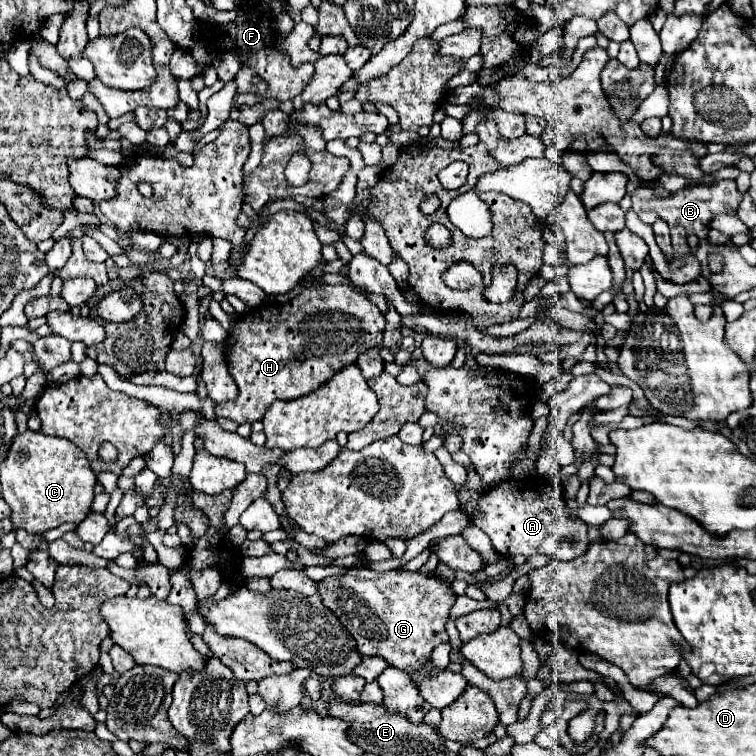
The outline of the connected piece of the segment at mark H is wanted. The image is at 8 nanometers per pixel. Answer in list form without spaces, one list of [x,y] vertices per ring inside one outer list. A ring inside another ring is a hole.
[[[349,284],[305,288],[299,296],[293,296],[283,304],[251,308],[247,314],[237,318],[237,326],[225,340],[225,362],[239,388],[239,394],[231,402],[217,404],[215,414],[235,420],[237,424],[253,424],[265,416],[275,400],[295,400],[303,394],[313,392],[313,388],[317,390],[337,370],[347,364],[355,364],[357,358],[369,348],[377,348],[385,362],[393,362],[391,352],[383,348],[383,328],[385,318],[381,310],[367,298],[367,294],[357,292]]]

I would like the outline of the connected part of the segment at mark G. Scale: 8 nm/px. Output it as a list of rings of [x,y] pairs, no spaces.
[[[349,568],[345,576],[321,580],[317,586],[325,606],[331,606],[351,632],[357,642],[357,652],[363,656],[379,656],[391,666],[413,674],[431,662],[431,652],[439,644],[449,642],[445,622],[455,594],[451,586],[437,576],[405,570],[371,572],[367,568]]]

